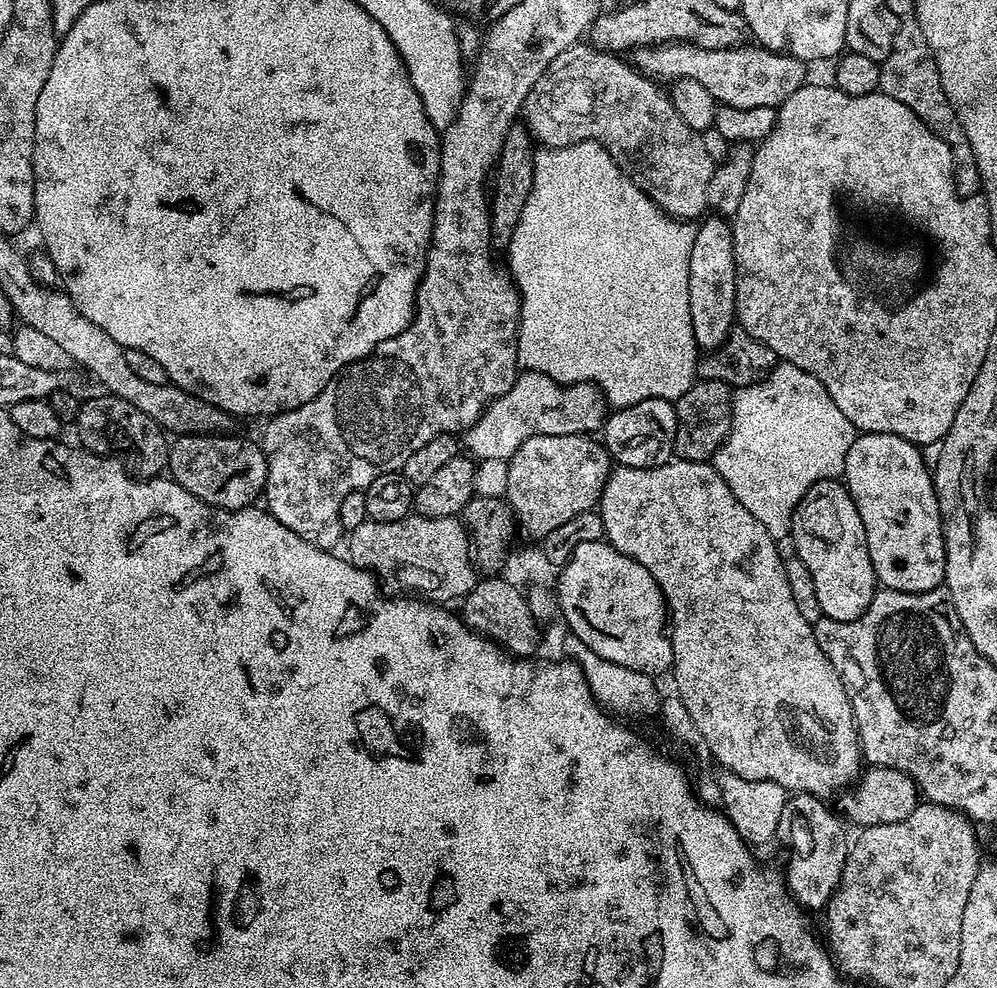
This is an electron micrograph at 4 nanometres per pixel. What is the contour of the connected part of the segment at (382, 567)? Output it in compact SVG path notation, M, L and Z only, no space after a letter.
M409 514L394 522L367 519L362 526L347 533L346 544L347 540L347 559L371 572L385 585L388 583L396 594L415 594L429 602L459 601L478 579L468 529L456 516L430 518Z

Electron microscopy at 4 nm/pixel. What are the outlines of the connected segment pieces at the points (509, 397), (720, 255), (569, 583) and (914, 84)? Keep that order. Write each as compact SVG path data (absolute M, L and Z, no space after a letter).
M524 370L517 375L514 386L492 401L484 413L466 429L462 444L469 448L467 451L476 460L502 458L508 461L518 446L526 442L526 438L599 433L606 419L604 408L604 393L594 384L560 384L545 372Z
M709 215L699 221L694 250L690 256L690 274L688 275L688 297L690 298L690 318L696 339L697 349L715 350L724 346L724 340L734 331L736 318L736 259L734 258L734 238L732 225L723 216Z
M607 539L582 542L574 546L569 560L556 578L555 596L559 604L559 615L568 623L567 631L580 638L599 658L653 678L659 677L659 672L667 673L671 669L672 637L666 627L669 623L668 605L664 602L662 590L646 566L622 554Z
M915 18L901 19L898 30L894 34L894 46L892 52L880 64L879 91L884 92L890 98L898 98L922 122L926 122L928 128L933 128L950 146L952 157L956 163L956 192L960 196L975 196L981 191L980 171L976 169L976 160L972 156L970 142L964 137L964 131L960 129L960 123L956 112L948 104L946 90L942 90L942 78L938 74L938 66L934 62L934 54L922 35Z

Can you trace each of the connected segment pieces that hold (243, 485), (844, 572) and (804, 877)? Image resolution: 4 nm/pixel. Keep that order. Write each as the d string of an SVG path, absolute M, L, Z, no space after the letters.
M180 434L171 441L168 449L167 471L171 479L182 485L194 498L216 508L225 508L227 512L236 512L239 508L250 508L261 499L268 486L268 456L263 447L252 440L243 440L237 434Z
M839 479L823 480L810 490L798 502L792 515L790 541L795 559L805 564L810 570L810 578L814 578L814 591L818 594L818 606L822 606L822 616L834 622L854 622L870 606L876 597L878 581L874 574L874 562L870 562L870 550L866 542L866 526L862 526L862 514L858 514L858 506L854 498L850 498L847 488Z
M811 792L791 793L776 830L779 842L781 840L788 847L788 890L805 910L827 909L828 901L839 889L842 870L848 857L848 844L844 840L845 821L839 815L832 816L831 810L824 804L827 803Z

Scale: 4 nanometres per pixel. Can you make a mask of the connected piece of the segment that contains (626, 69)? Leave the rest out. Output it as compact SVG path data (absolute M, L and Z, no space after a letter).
M588 42L571 44L565 52L558 54L558 58L554 58L554 62L550 62L550 66L546 66L542 78L538 78L538 82L534 82L529 90L522 109L523 123L532 133L533 141L546 148L565 148L583 140L598 142L612 155L613 162L662 211L678 220L695 221L703 217L709 207L707 190L717 161L710 158L703 135L682 122L678 110L674 110L671 95L665 89L663 92L660 89L663 87L657 81L624 60L627 59L611 52L601 52Z

